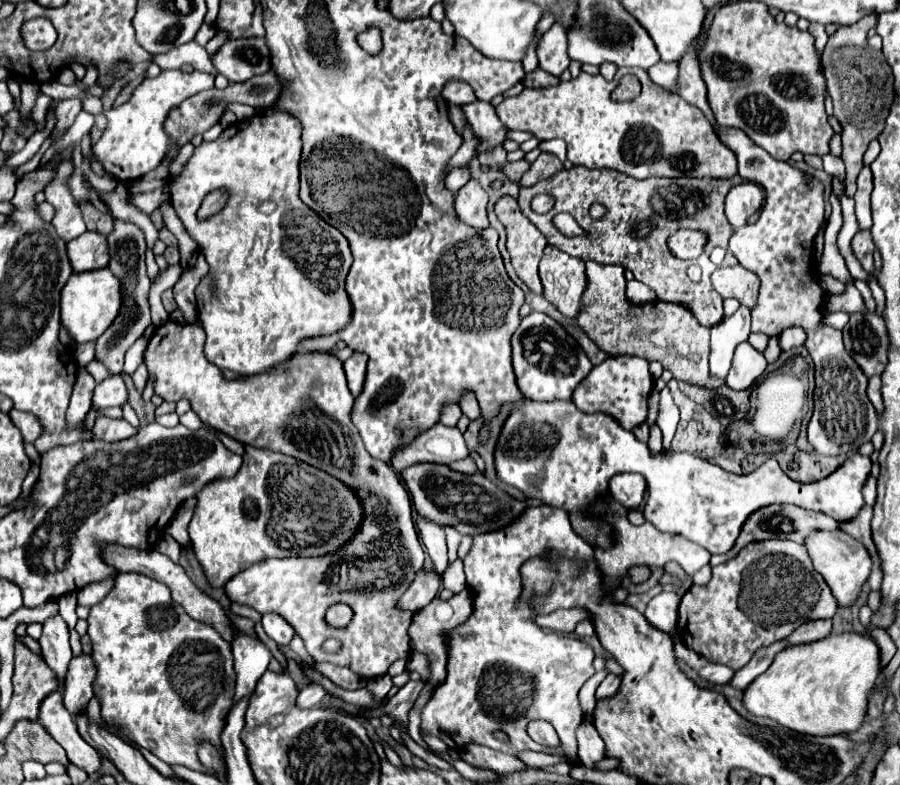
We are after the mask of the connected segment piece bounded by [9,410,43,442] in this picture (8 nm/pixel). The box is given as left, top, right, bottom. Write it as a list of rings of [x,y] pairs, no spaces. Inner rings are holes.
[[[11,410],[9,412],[9,418],[13,420],[13,424],[17,424],[17,428],[21,430],[25,442],[35,442],[39,436],[41,436],[41,424],[39,420],[29,414],[29,412],[19,412],[19,410]]]

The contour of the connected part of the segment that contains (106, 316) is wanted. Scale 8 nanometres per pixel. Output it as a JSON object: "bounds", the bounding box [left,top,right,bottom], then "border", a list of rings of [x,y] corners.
{"bounds":[61,268,121,344],"border":[[[99,268],[97,272],[75,272],[61,292],[61,322],[77,344],[97,340],[113,324],[119,310],[121,282],[113,278],[109,268]]]}

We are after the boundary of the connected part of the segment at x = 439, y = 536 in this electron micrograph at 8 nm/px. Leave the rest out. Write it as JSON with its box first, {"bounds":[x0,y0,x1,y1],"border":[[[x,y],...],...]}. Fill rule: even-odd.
{"bounds":[417,516,448,574],"border":[[[417,516],[417,526],[419,526],[419,534],[421,534],[421,542],[427,550],[427,554],[433,558],[435,568],[439,574],[443,574],[447,570],[448,556],[447,544],[445,544],[445,532],[439,526],[433,526],[427,520],[421,520],[421,516]]]}

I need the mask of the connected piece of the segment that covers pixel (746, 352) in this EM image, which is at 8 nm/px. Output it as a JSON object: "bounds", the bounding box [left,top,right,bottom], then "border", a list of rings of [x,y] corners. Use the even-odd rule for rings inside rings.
{"bounds":[727,342,767,390],"border":[[[749,342],[737,346],[731,370],[727,374],[727,386],[733,390],[747,390],[765,372],[767,360]]]}

